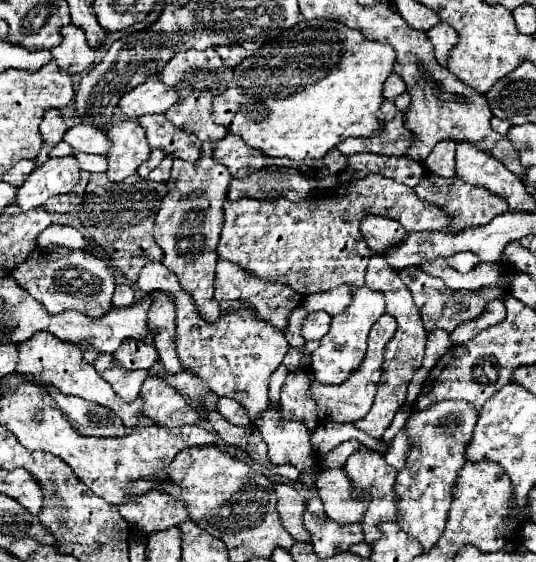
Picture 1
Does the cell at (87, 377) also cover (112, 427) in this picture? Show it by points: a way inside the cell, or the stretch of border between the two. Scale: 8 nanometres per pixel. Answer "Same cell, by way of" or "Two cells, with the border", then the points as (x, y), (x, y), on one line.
Two cells, with the border (48, 387), (54, 388), (63, 396), (87, 399), (95, 404), (111, 409), (111, 412), (118, 415), (124, 422), (124, 425), (130, 429)

